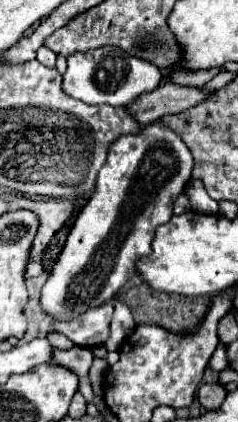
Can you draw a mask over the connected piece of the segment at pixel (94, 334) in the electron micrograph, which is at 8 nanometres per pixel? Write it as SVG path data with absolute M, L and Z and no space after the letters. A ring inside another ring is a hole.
M104 303L96 309L88 309L80 313L80 317L72 321L66 323L54 321L54 329L66 335L76 345L94 347L94 345L102 345L108 339L110 321L112 321L112 303Z

